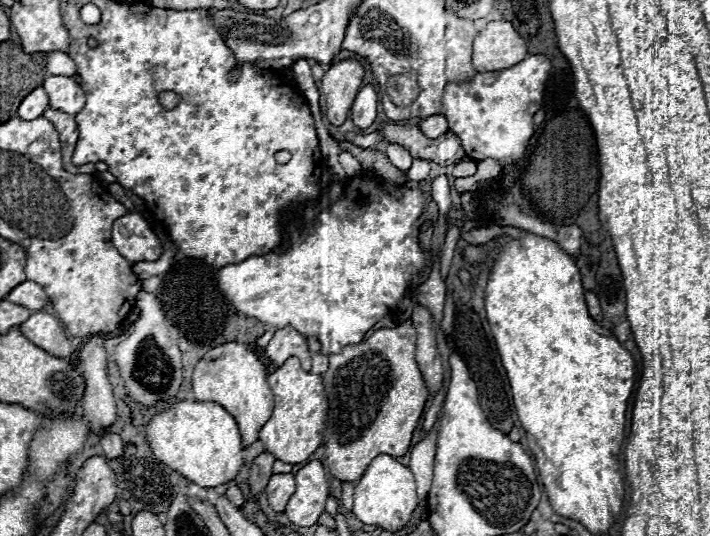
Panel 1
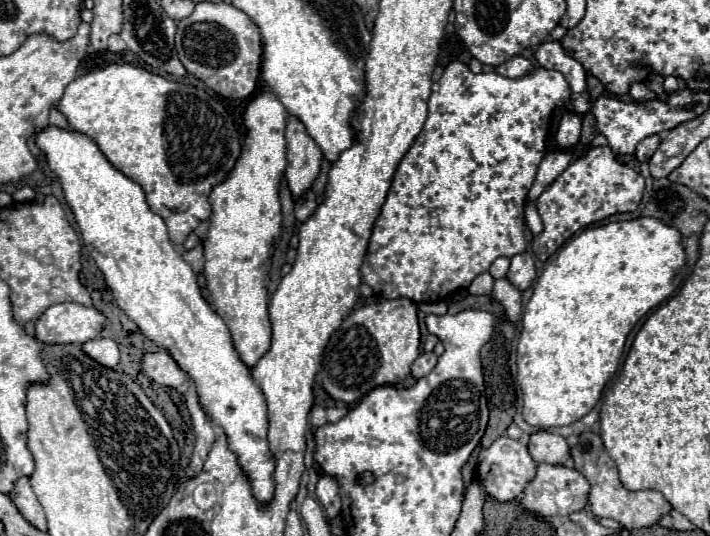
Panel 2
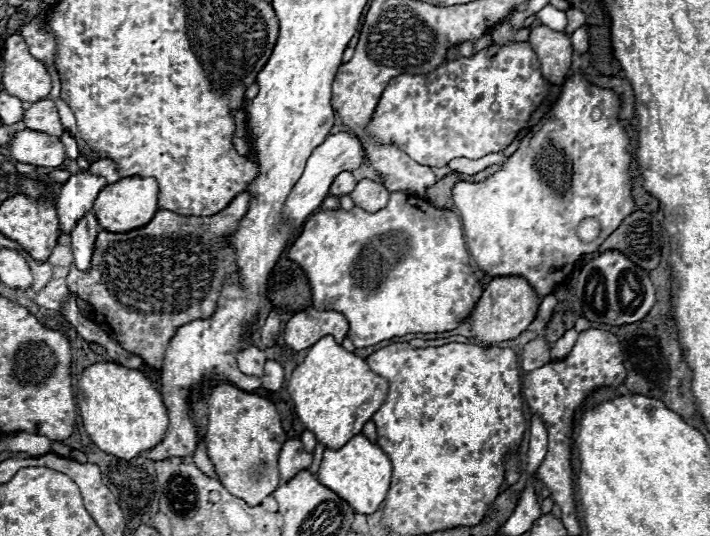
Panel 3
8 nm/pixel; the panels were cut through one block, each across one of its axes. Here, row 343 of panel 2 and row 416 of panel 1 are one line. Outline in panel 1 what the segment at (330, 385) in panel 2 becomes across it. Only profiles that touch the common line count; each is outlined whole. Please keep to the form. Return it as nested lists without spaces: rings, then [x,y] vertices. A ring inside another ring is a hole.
[[[410,320],[396,328],[380,328],[358,346],[328,356],[330,368],[322,374],[330,400],[326,430],[328,470],[340,482],[358,482],[378,454],[404,456],[412,432],[428,400],[428,388],[414,358],[416,328]]]

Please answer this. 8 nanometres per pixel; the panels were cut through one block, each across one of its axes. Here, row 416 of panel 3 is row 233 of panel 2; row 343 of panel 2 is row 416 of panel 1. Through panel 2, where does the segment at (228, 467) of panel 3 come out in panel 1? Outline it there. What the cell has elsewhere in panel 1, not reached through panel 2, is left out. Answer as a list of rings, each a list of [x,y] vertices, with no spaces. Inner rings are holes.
[[[228,342],[212,348],[196,366],[192,374],[192,390],[200,402],[216,402],[226,408],[238,422],[244,448],[258,440],[258,432],[274,410],[274,396],[266,382],[268,374],[258,356],[246,350],[244,344]]]

